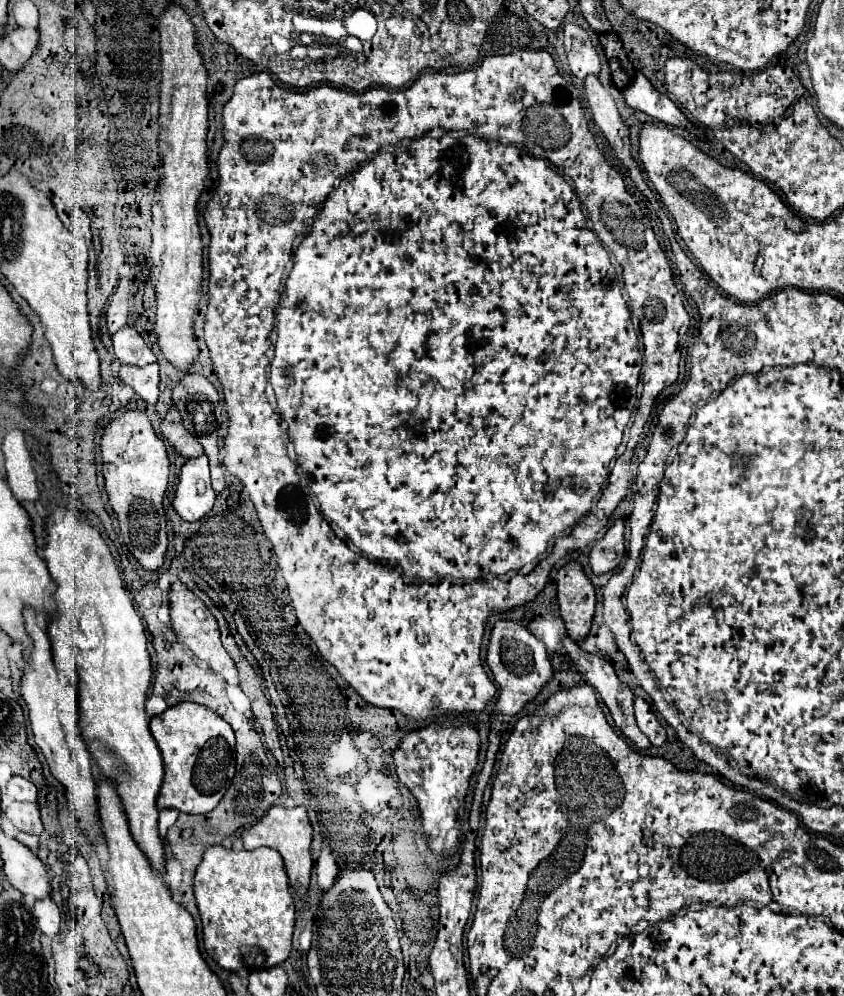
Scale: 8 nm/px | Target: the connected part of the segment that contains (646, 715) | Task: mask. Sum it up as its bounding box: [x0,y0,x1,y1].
[633,696,665,746]

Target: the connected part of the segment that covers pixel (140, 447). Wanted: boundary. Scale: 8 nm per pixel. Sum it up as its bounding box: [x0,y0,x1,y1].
[101,408,169,570]

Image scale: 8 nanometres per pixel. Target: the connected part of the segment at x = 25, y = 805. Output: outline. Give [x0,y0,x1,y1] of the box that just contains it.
[5,802,43,836]

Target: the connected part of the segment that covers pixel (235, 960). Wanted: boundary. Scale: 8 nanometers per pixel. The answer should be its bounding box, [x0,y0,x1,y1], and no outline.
[195,846,295,972]

